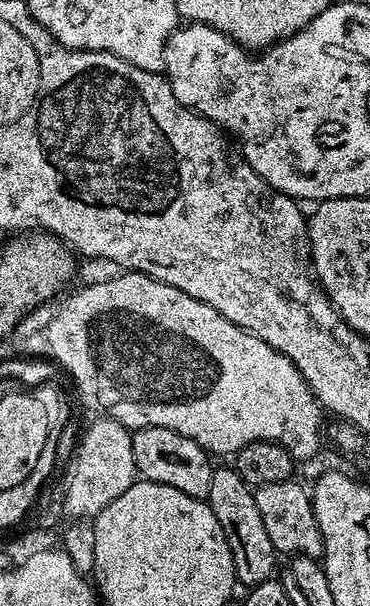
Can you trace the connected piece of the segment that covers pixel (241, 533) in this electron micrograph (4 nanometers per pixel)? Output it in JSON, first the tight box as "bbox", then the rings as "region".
{"bbox":[207,466,279,589],"region":[[[218,466],[214,470],[207,502],[219,525],[223,525],[223,537],[227,537],[227,545],[231,545],[231,561],[235,561],[238,584],[242,588],[245,586],[245,589],[258,587],[260,583],[274,578],[273,570],[277,567],[277,559],[279,560],[279,552],[271,545],[271,537],[267,537],[263,517],[259,517],[253,493],[254,488],[245,483],[232,466]]]}

